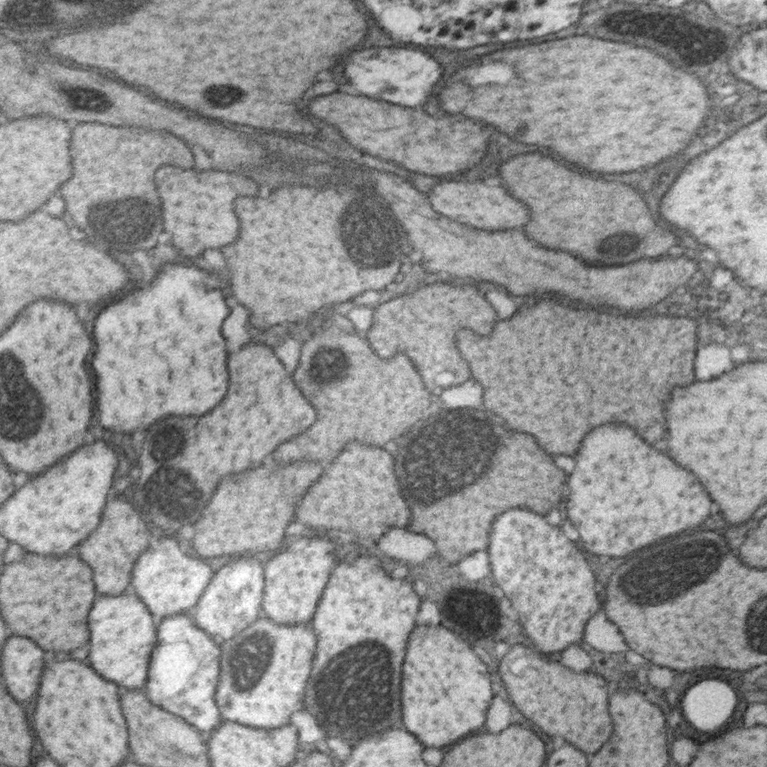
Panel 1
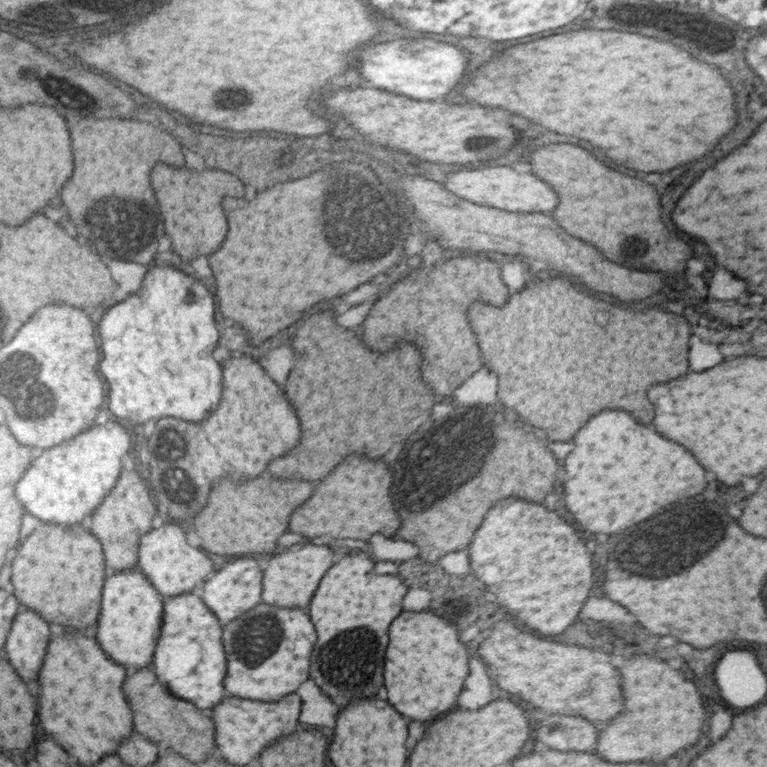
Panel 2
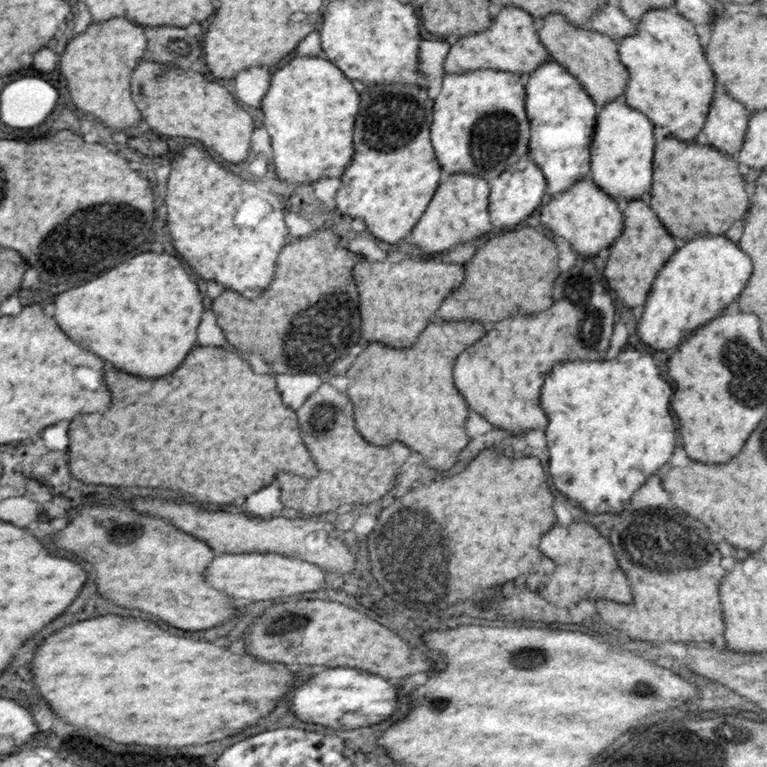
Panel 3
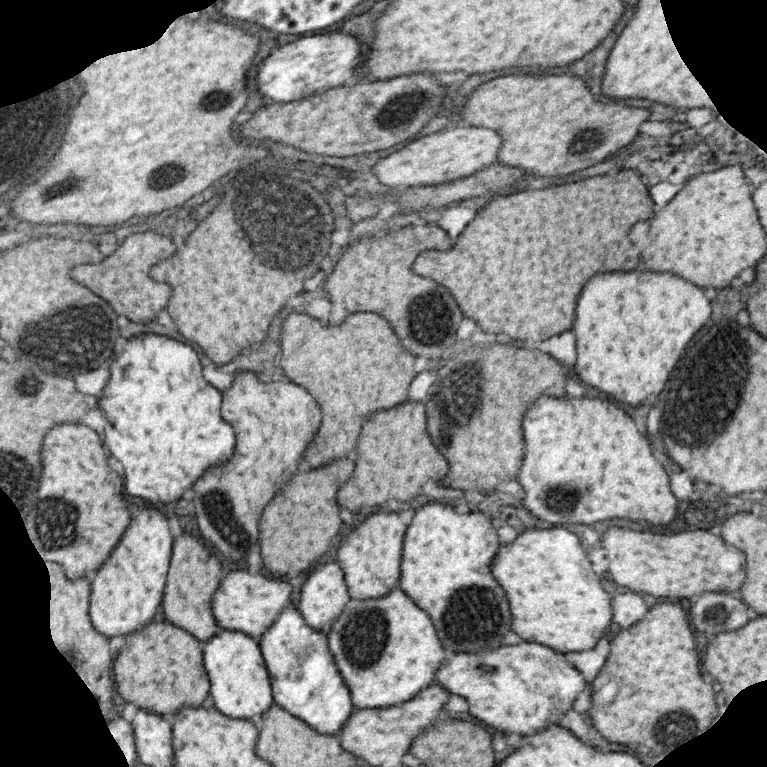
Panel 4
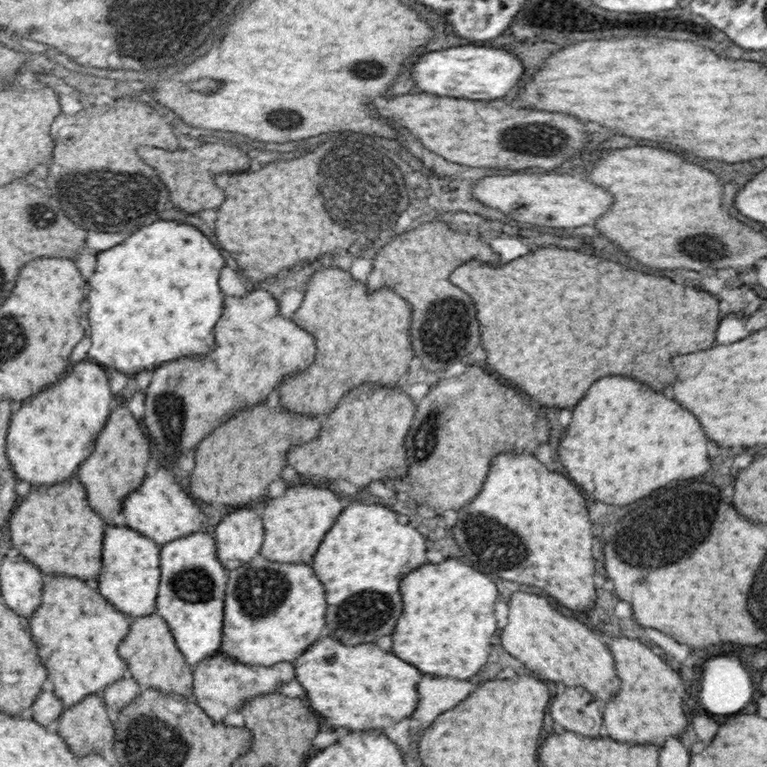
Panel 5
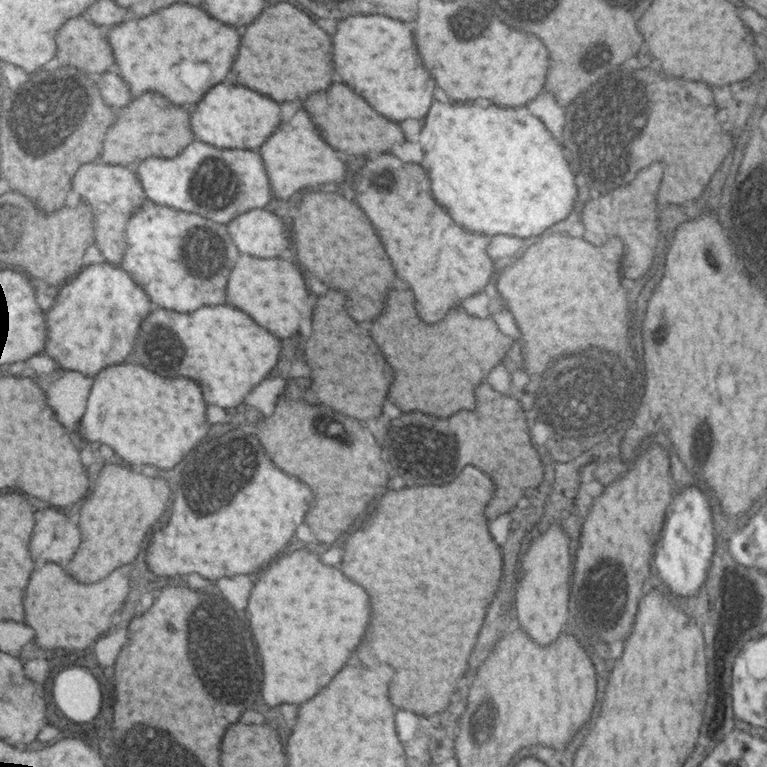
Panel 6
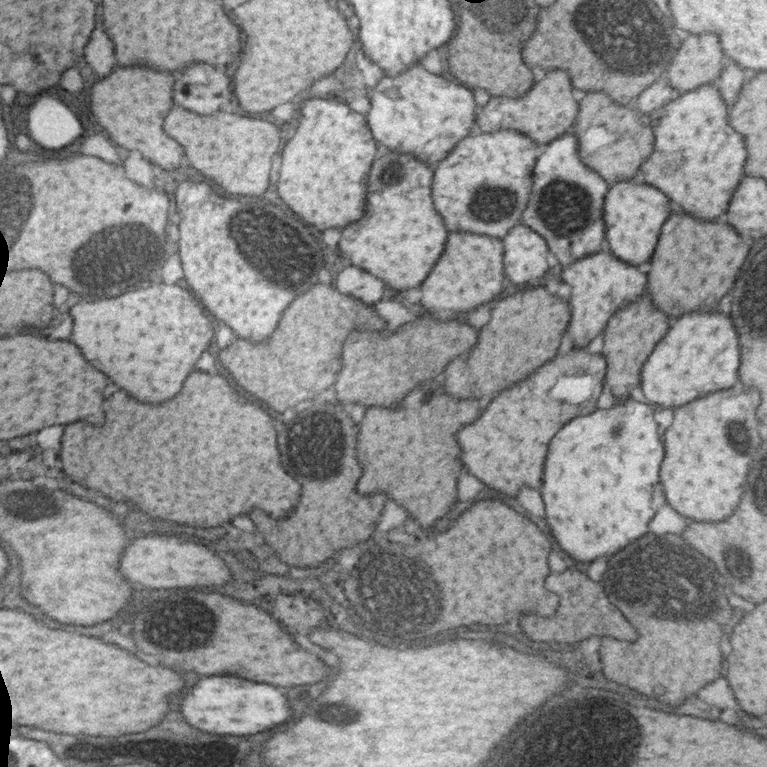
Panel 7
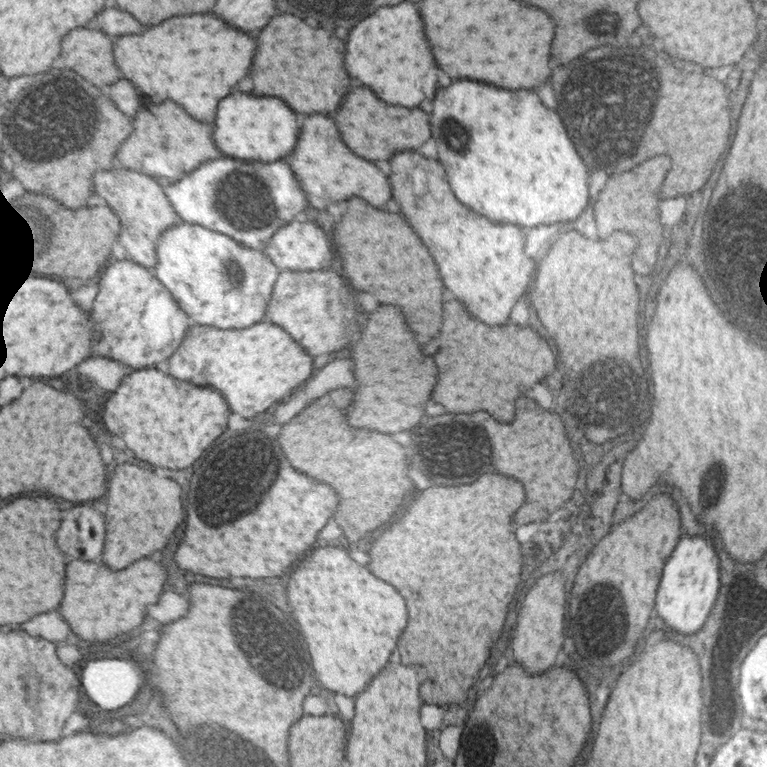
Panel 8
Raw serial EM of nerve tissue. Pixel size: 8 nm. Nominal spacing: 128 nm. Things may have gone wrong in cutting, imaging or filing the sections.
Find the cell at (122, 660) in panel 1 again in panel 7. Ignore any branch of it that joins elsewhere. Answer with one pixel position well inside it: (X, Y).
(631, 212)

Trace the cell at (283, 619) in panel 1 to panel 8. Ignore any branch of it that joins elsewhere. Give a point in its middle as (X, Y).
(313, 306)

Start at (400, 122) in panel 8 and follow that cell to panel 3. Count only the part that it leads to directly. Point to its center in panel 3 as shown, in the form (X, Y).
(631, 260)

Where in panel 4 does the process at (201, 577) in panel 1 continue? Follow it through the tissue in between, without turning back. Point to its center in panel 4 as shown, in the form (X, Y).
(254, 602)

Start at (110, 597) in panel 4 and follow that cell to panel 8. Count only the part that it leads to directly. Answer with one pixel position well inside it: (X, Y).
(388, 52)

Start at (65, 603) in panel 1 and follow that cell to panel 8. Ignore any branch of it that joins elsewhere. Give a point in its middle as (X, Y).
(302, 68)

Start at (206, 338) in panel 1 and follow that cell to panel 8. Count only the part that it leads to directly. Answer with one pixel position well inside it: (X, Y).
(514, 160)

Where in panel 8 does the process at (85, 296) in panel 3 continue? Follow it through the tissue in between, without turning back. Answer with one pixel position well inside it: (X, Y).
(349, 622)

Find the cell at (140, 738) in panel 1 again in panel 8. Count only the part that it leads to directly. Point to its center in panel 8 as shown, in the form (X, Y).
(167, 143)

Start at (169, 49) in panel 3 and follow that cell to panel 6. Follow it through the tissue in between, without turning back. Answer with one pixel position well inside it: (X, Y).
(53, 540)

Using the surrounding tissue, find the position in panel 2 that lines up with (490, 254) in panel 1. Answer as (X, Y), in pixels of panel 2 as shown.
(501, 235)

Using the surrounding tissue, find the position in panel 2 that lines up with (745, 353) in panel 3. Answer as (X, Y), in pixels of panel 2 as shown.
(26, 395)

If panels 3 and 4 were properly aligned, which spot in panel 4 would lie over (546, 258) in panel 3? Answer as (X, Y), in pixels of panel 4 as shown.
(278, 565)

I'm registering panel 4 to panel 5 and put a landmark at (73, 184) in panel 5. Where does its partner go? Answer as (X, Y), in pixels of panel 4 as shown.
(25, 333)

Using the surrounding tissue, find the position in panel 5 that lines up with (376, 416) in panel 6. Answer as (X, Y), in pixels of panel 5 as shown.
(415, 379)

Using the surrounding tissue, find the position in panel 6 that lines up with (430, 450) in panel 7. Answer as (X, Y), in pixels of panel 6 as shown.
(450, 341)

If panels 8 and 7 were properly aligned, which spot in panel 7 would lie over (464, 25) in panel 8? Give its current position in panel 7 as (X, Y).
(716, 447)

